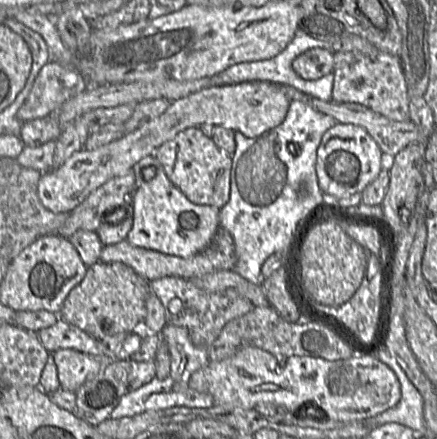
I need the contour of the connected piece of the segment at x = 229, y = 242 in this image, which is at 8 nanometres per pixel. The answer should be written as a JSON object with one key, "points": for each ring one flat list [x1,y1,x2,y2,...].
{"points":[[219,225,210,243,203,250,191,257,179,257,135,246,124,239,118,243,103,246,99,261,124,263,150,282,165,276,191,279,219,270,233,270,237,258,235,244,231,234]]}

